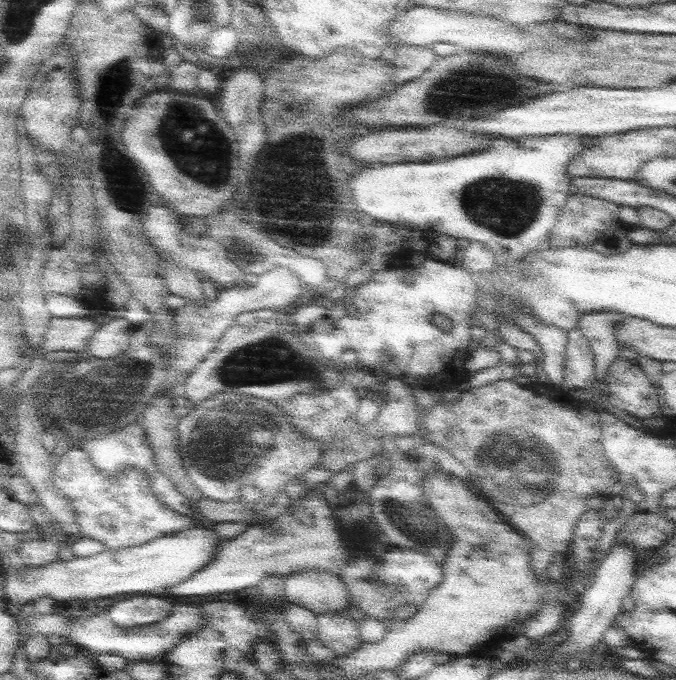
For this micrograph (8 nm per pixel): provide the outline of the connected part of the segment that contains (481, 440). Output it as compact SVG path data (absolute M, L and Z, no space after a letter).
M393 376L387 377L386 384L388 397L386 403L381 405L374 423L366 425L363 430L361 430L361 434L365 435L368 439L381 439L385 434L401 437L413 435L417 432L426 432L426 435L428 435L427 438L429 439L428 442L433 443L435 446L446 448L446 450L448 450L461 464L467 467L470 481L467 486L471 490L474 490L474 493L478 497L484 499L488 504L499 511L508 524L511 524L515 529L520 530L520 532L528 534L528 541L531 545L530 565L534 572L534 576L536 576L540 582L549 580L548 567L554 562L554 557L557 553L565 553L570 550L576 525L582 518L582 515L590 509L602 511L605 501L613 497L611 494L612 486L619 482L618 471L614 469L614 466L605 454L601 438L601 425L599 424L600 417L598 417L592 405L574 397L574 395L570 395L568 392L564 394L560 388L552 384L546 384L542 387L537 384L520 386L520 384L516 383L514 380L506 379L496 380L478 388L464 389L462 395L460 395L458 401L454 402L454 404L448 405L442 402L436 404L427 414L421 414L421 410L418 409L418 405L416 405L416 398L413 393L414 387L411 384L407 384L399 377Z

